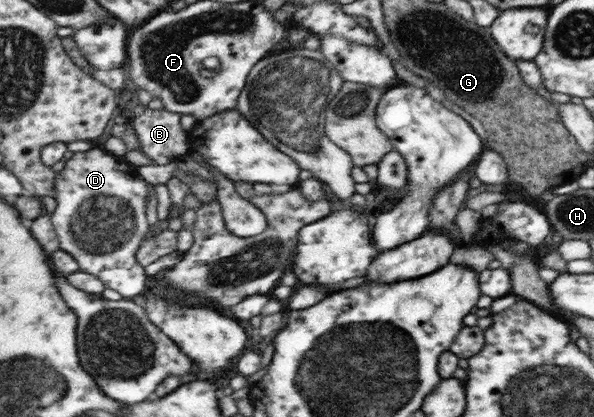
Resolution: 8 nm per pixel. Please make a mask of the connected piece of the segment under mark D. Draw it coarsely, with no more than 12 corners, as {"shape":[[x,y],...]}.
{"shape":[[96,144],[56,173],[49,216],[80,271],[134,300],[146,184]]}

